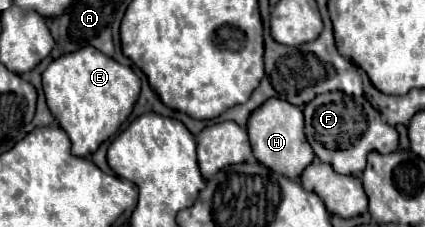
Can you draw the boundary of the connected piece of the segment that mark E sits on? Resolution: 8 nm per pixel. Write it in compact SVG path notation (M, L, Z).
M81 47L73 53L61 55L43 71L47 107L67 131L73 143L71 153L77 157L91 155L105 139L119 131L139 97L139 89L141 81L131 67L117 63L95 47Z

